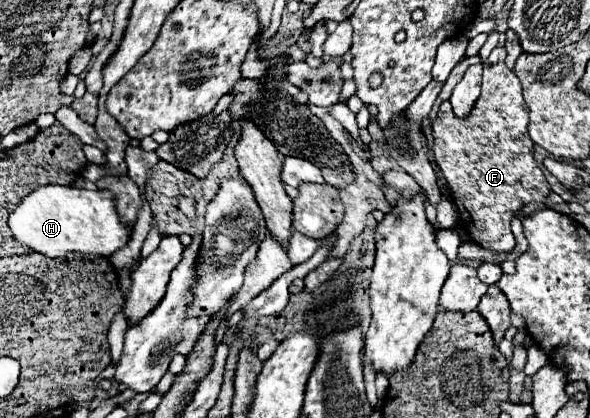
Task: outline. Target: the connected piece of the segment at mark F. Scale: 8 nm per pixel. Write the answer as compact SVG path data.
M497 46L489 60L483 64L483 90L467 118L455 118L451 104L443 102L437 118L433 120L433 154L437 166L441 168L449 190L453 192L453 202L459 210L461 228L485 250L491 252L511 252L515 248L515 238L511 232L511 218L527 202L543 202L551 188L533 160L533 140L527 134L527 104L521 96L521 82L505 66L505 48Z

